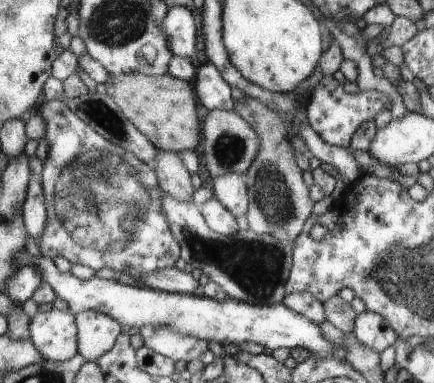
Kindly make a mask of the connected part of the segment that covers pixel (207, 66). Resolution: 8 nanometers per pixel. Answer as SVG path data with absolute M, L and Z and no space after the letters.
M203 59L201 67L195 75L196 95L206 109L234 110L235 100L232 98L231 85L220 75L220 71L210 62Z

